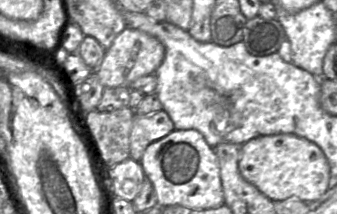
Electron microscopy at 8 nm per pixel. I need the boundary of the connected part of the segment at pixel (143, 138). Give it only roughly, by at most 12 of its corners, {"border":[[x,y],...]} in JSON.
{"border":[[159,110],[136,116],[130,158],[140,162],[147,146],[175,129]]}

